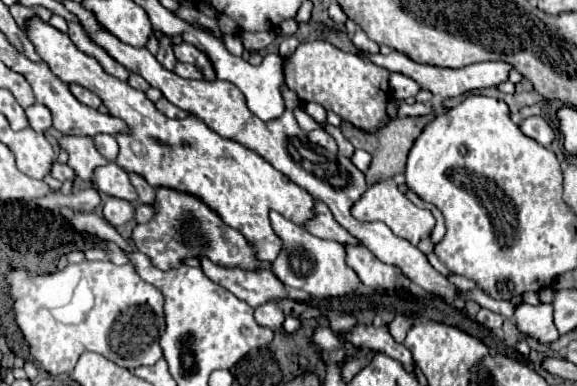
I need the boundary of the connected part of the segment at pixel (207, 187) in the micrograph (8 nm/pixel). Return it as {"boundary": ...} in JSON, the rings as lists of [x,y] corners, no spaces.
{"boundary":[[[31,19],[27,23],[27,35],[41,61],[45,61],[61,81],[77,83],[93,91],[109,109],[111,117],[119,117],[127,123],[129,133],[117,133],[115,137],[119,145],[115,163],[119,167],[127,173],[141,175],[153,189],[167,187],[199,197],[223,219],[225,225],[237,229],[247,239],[259,261],[273,263],[281,251],[281,239],[273,233],[269,221],[271,209],[277,209],[285,219],[299,225],[313,217],[313,197],[281,175],[281,171],[261,159],[255,151],[249,151],[231,139],[221,139],[221,135],[209,131],[209,127],[193,115],[187,115],[185,119],[165,117],[143,91],[105,73],[97,59],[79,51],[69,35],[53,29],[49,23]]]}

